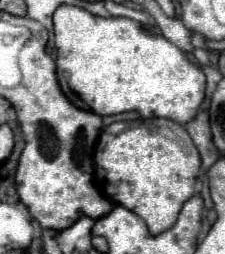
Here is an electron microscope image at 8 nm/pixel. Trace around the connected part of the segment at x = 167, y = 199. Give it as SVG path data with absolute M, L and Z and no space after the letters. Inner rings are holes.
M138 119L138 121L120 121L104 127L96 145L96 185L100 191L112 199L116 205L122 205L142 217L152 235L168 231L182 209L182 205L194 195L194 185L200 169L200 155L194 147L188 131L172 119Z

